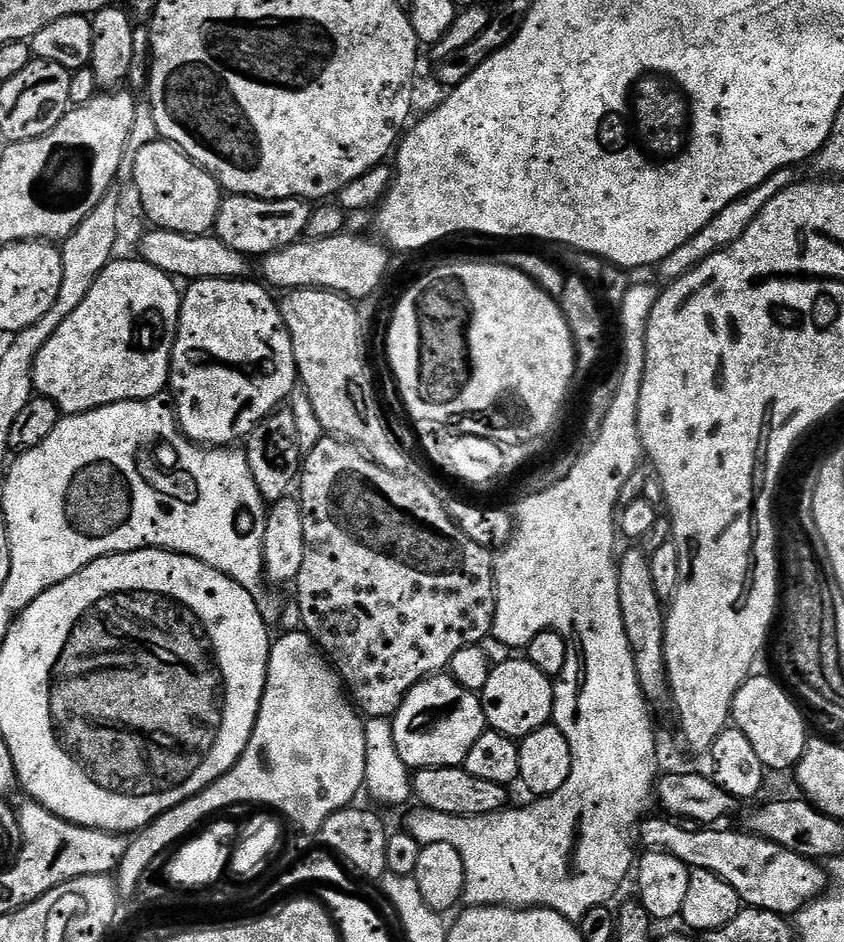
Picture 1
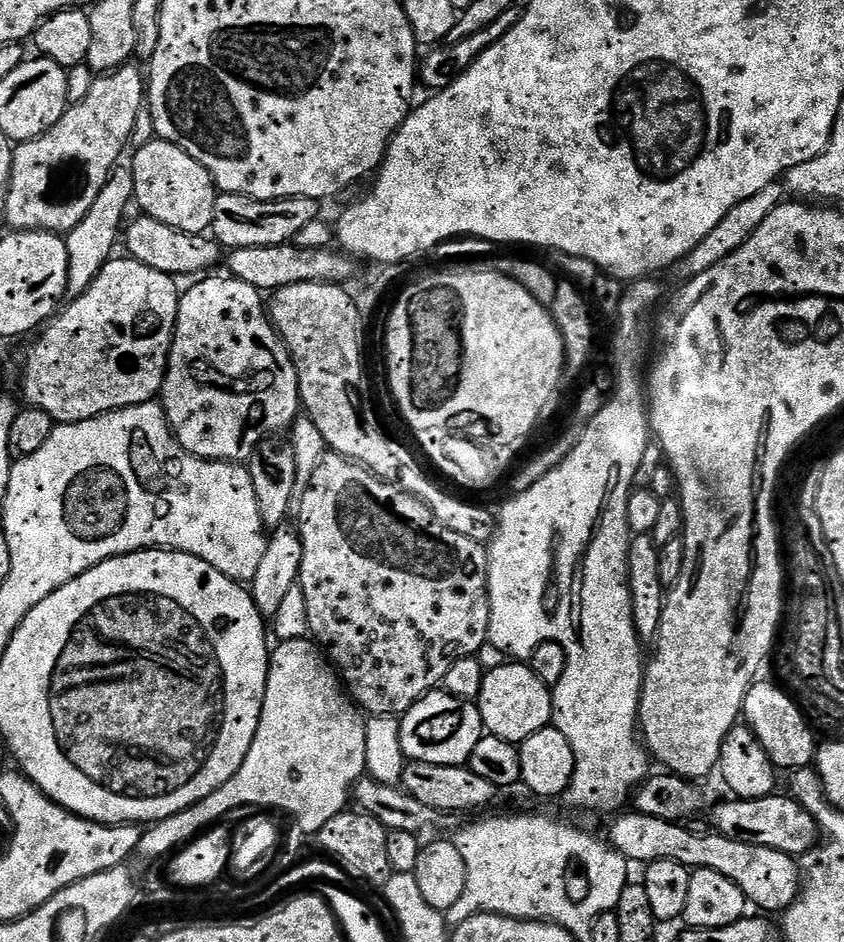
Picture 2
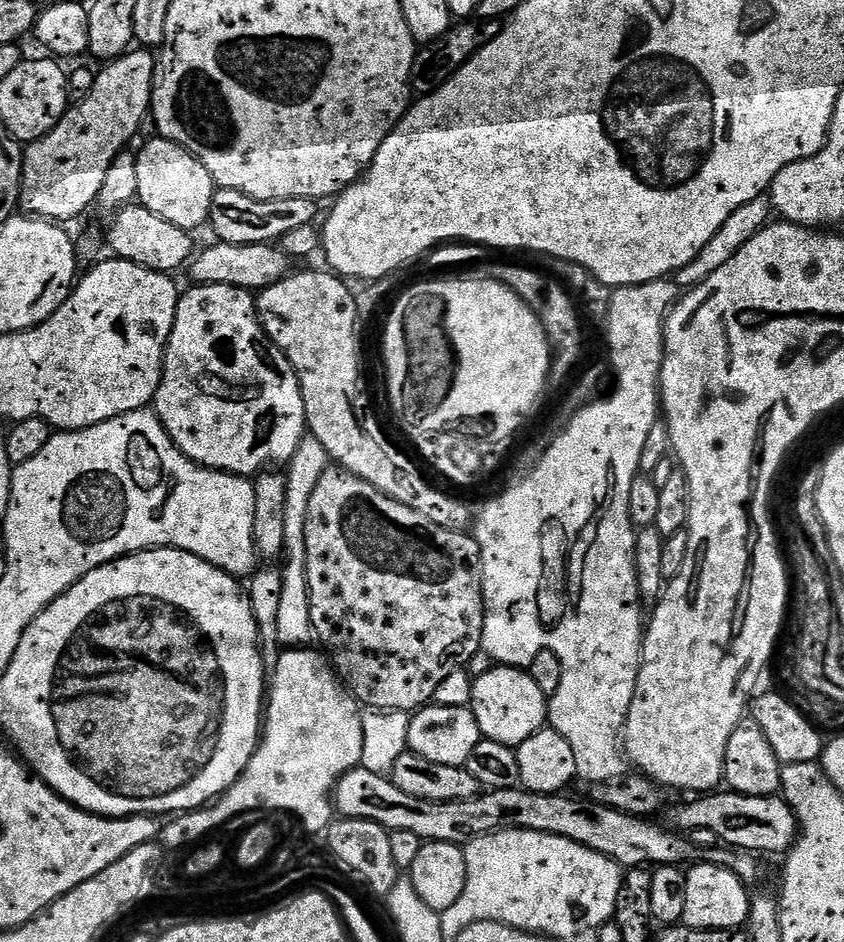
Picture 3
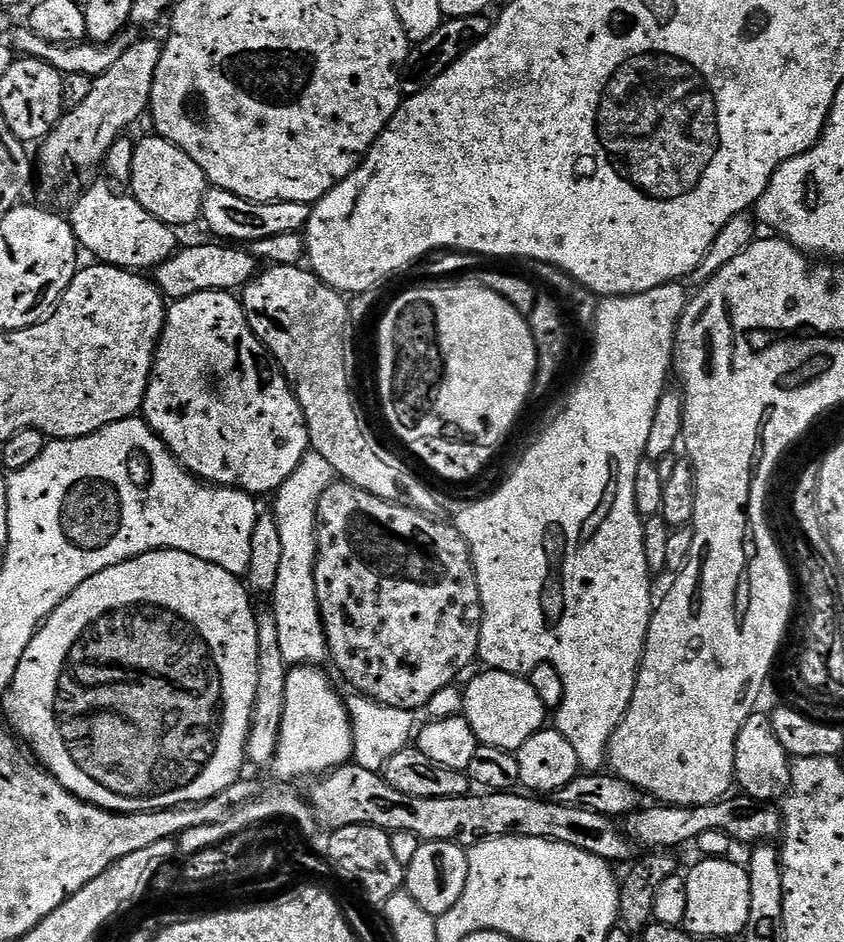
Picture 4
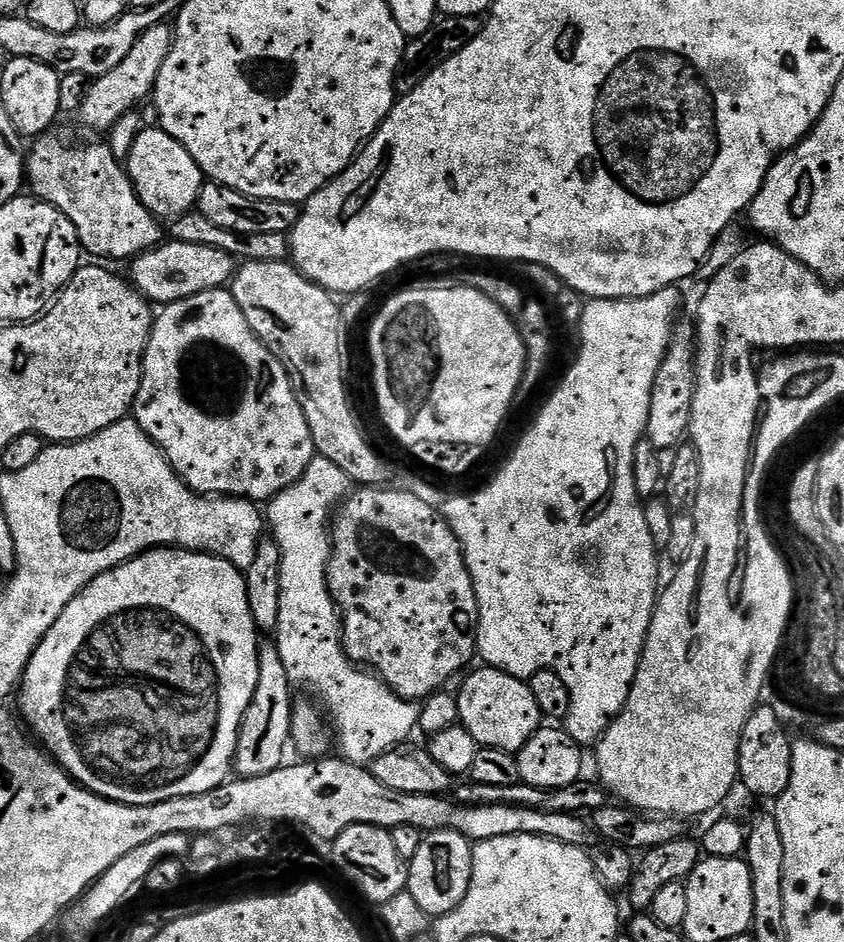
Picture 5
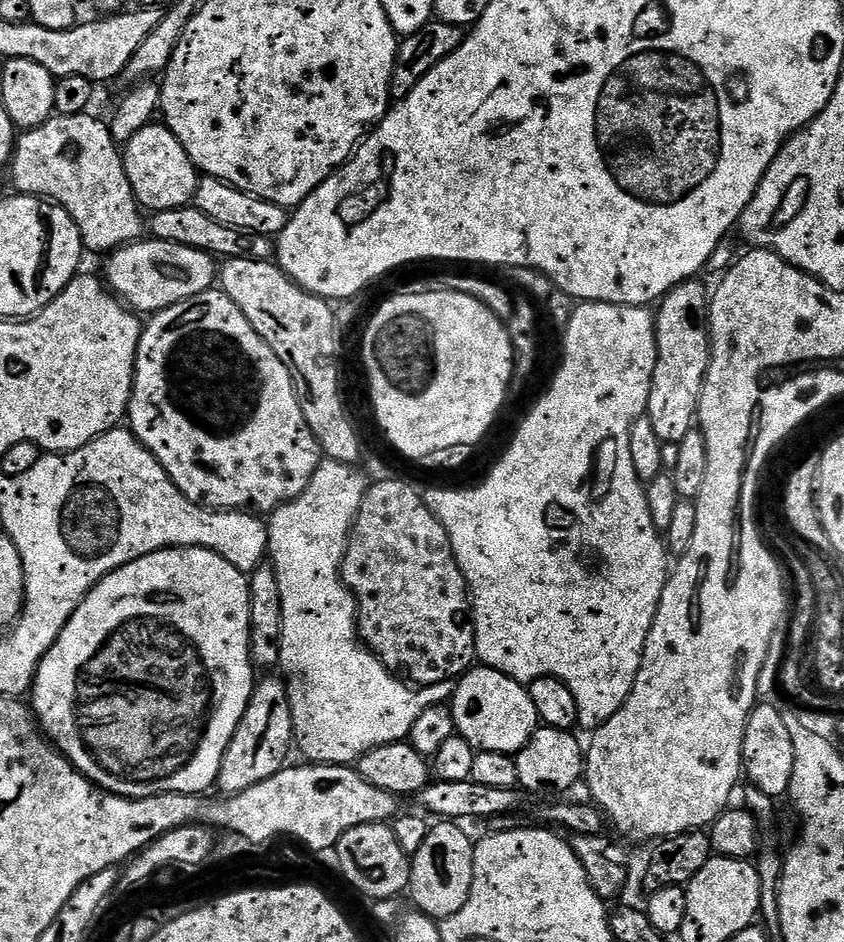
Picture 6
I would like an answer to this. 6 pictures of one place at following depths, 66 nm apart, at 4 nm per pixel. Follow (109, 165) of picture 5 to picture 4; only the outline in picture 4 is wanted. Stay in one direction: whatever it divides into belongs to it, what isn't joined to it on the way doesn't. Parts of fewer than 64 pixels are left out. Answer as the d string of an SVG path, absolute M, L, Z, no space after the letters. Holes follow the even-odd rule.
M111 179L96 180L76 201L72 209L66 212L66 219L72 225L76 243L84 248L99 263L113 264L129 270L155 270L162 262L176 255L177 229L164 224L150 210L146 210L136 201L136 197L127 191L119 192Z

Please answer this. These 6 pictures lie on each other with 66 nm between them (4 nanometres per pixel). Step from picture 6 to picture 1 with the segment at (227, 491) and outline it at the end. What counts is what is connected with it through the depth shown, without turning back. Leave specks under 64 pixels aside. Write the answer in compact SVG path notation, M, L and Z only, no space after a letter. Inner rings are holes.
M244 278L235 280L198 280L187 285L180 302L180 324L176 327L176 341L172 347L172 368L168 371L168 388L174 405L176 422L181 432L194 444L207 446L209 448L222 448L235 445L235 440L247 441L248 435L257 428L267 416L271 416L291 397L298 388L298 373L294 362L294 350L292 339L284 325L284 319L280 313L279 303L274 299L273 293L263 283L247 284L249 281Z

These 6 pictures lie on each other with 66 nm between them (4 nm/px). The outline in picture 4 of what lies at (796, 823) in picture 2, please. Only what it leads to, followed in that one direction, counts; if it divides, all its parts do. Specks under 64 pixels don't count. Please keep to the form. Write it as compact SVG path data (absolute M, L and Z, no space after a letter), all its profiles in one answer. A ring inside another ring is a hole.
M736 794L731 798L718 800L714 804L693 808L677 808L671 804L662 803L657 803L655 807L639 808L622 820L624 835L632 841L633 845L640 847L641 844L644 850L677 850L676 848L682 847L687 840L688 843L695 842L698 834L711 828L724 832L737 845L748 844L747 846L775 841L782 832L782 812L779 807L768 802L751 800L743 794Z

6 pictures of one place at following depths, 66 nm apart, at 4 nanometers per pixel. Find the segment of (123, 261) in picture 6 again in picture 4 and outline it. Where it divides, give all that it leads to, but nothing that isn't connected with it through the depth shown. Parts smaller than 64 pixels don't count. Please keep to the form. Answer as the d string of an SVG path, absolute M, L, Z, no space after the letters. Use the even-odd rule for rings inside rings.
M212 242L216 244L196 244L193 248L181 247L176 255L166 262L159 264L154 270L154 283L169 301L181 300L190 294L199 292L230 292L235 293L249 284L258 272L258 260L251 251L244 246L233 246L228 242Z

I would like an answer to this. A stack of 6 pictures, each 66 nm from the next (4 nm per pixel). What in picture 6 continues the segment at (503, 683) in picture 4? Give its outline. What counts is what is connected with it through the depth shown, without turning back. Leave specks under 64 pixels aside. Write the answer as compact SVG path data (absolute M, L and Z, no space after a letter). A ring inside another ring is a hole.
M483 666L469 668L463 676L455 681L450 707L457 733L463 740L470 742L473 748L482 752L518 753L526 746L526 742L530 742L530 738L540 724L540 715L538 710L534 710L534 702L530 702L527 687L519 680Z

